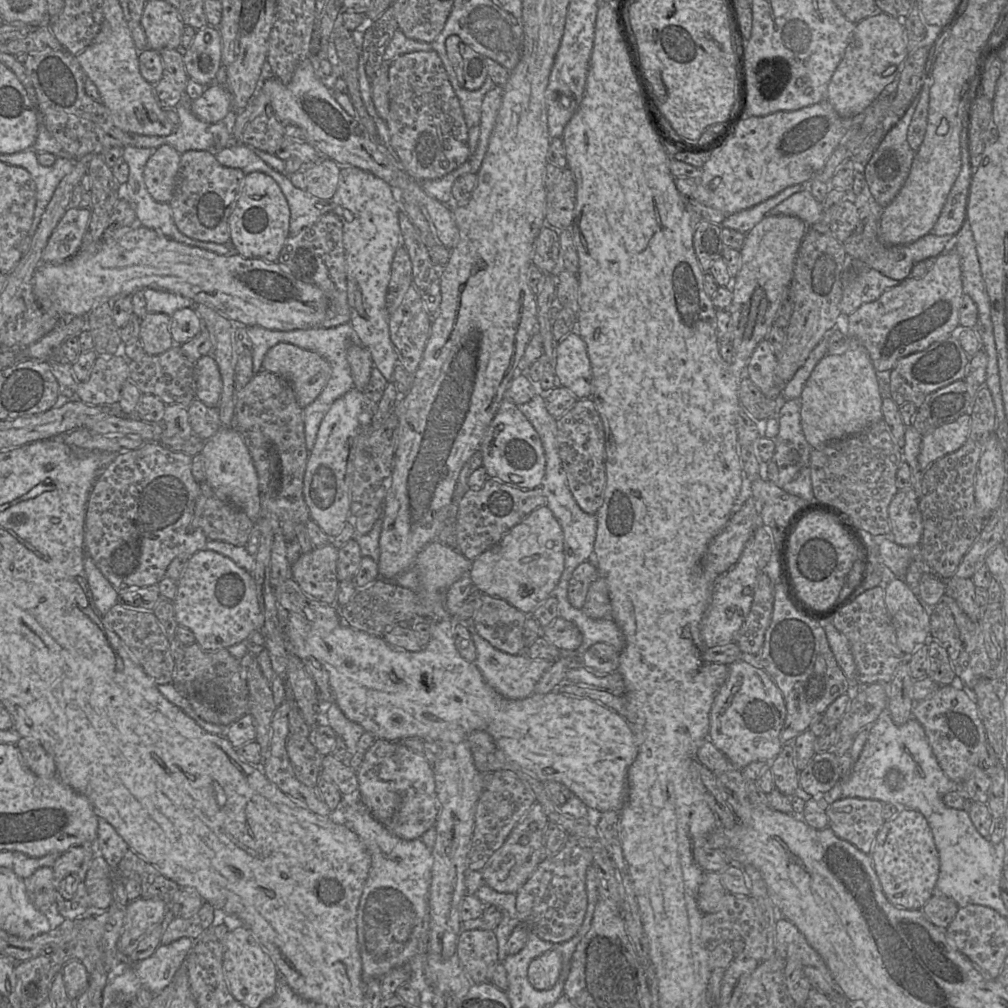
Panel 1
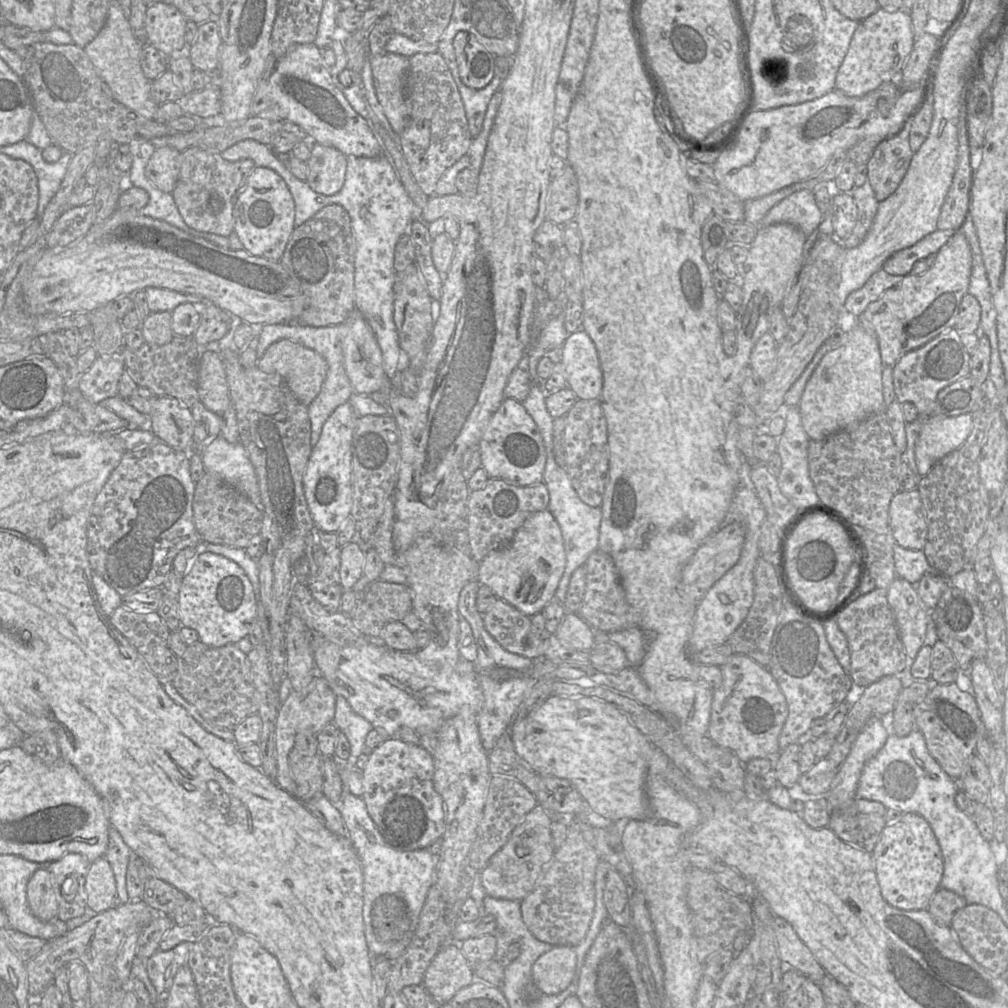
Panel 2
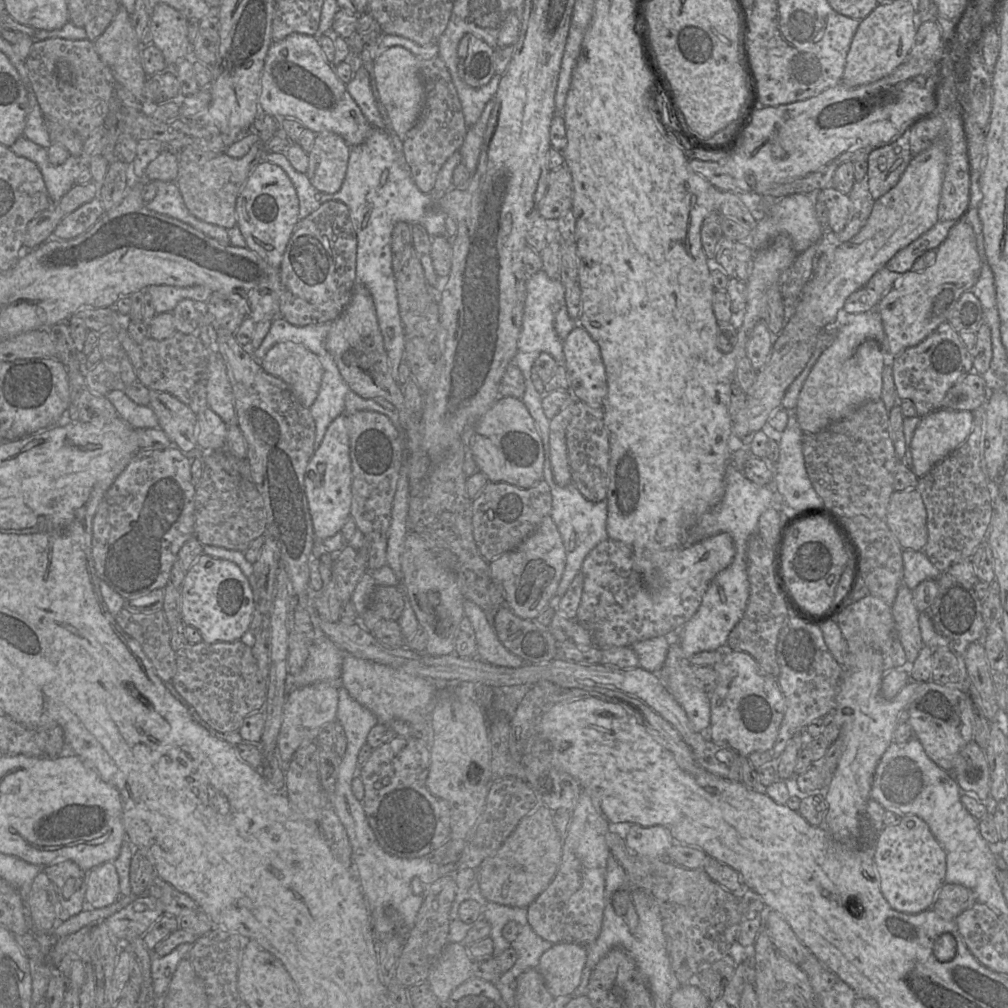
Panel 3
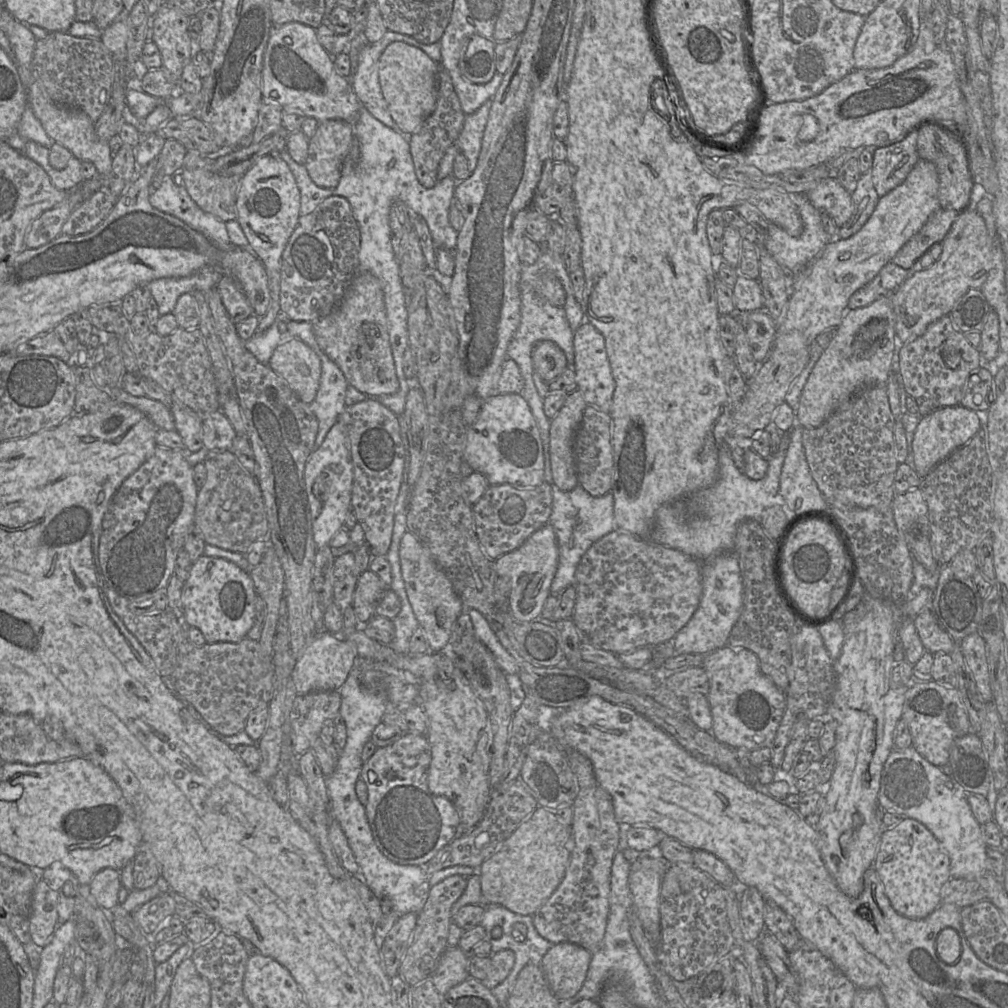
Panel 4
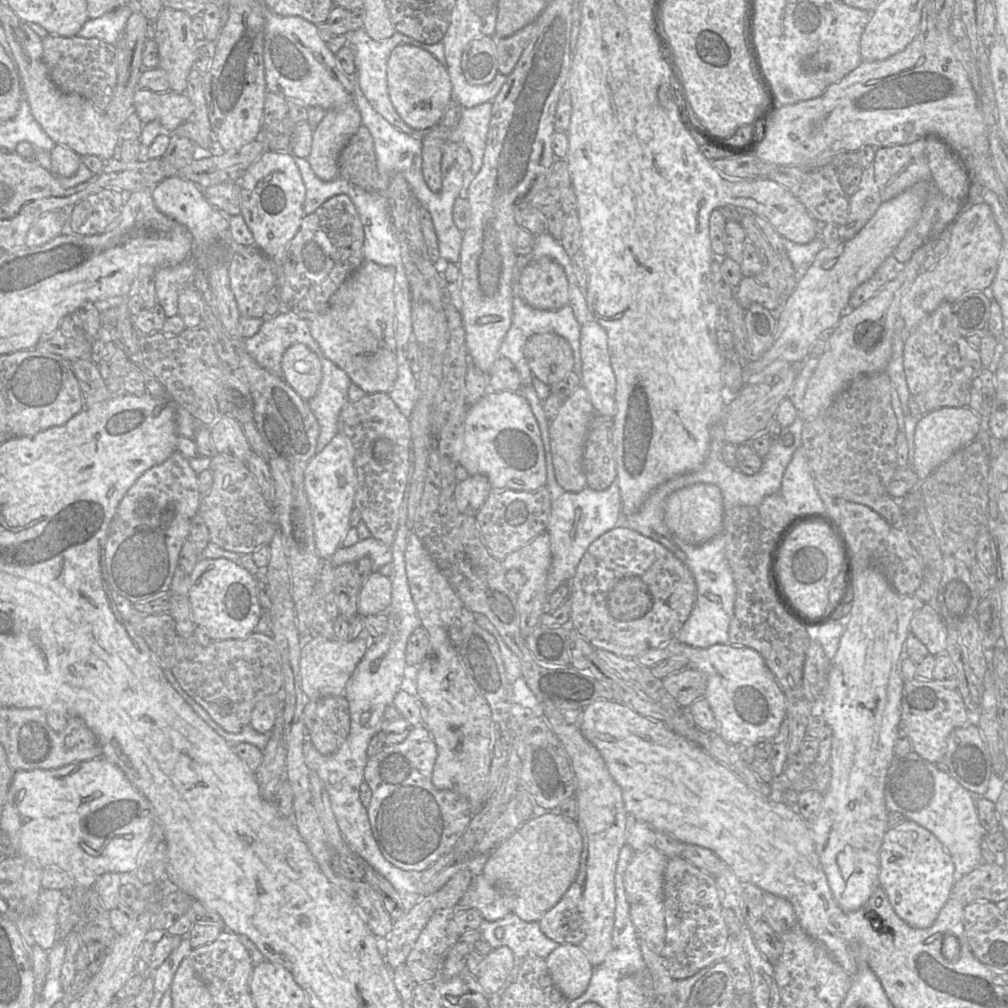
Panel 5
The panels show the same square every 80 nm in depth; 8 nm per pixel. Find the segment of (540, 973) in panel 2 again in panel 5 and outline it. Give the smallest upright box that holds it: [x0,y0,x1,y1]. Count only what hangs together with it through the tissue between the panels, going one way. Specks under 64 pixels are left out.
[545,944,594,1000]

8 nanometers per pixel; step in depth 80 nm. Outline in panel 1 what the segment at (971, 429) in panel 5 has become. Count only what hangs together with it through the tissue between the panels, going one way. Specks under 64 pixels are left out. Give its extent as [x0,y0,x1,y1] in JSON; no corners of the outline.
[918,415,971,470]

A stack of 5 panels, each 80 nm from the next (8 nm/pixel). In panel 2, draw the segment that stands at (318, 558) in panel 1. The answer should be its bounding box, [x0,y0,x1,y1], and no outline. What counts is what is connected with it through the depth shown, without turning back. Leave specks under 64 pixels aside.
[305,547,343,611]

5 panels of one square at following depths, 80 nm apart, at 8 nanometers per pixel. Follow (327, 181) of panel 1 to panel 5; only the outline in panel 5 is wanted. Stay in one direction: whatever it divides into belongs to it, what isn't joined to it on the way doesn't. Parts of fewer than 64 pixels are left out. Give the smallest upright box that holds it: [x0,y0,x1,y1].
[307,105,361,181]

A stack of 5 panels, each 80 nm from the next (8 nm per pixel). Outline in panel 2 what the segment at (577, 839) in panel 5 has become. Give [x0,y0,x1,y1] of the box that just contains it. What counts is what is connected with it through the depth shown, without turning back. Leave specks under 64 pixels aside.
[479,803,555,902]

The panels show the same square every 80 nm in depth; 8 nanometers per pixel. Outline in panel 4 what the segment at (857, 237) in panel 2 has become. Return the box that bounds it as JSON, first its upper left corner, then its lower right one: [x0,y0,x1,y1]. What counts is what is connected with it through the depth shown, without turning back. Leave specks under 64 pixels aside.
[838,170,880,239]

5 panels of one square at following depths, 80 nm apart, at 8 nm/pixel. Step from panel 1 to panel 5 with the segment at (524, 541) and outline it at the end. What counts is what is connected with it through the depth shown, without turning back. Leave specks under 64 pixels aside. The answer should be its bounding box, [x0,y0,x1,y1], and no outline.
[502,531,551,638]

